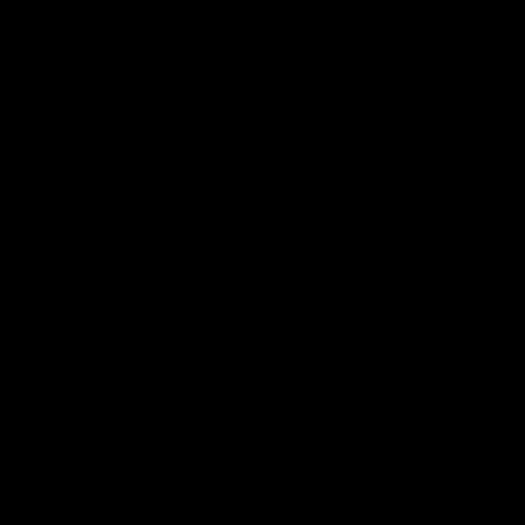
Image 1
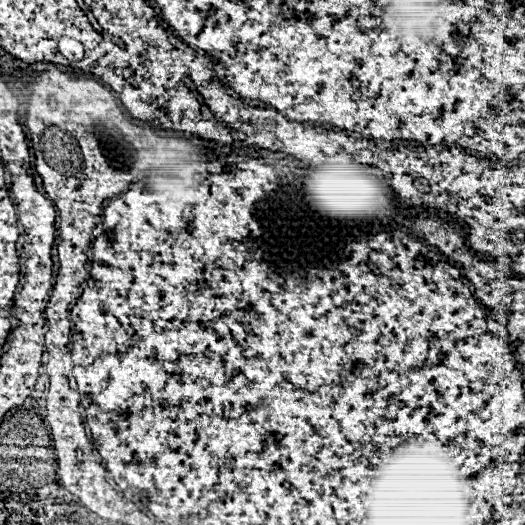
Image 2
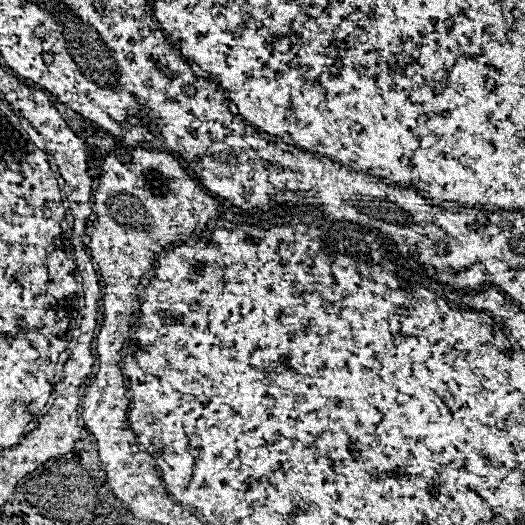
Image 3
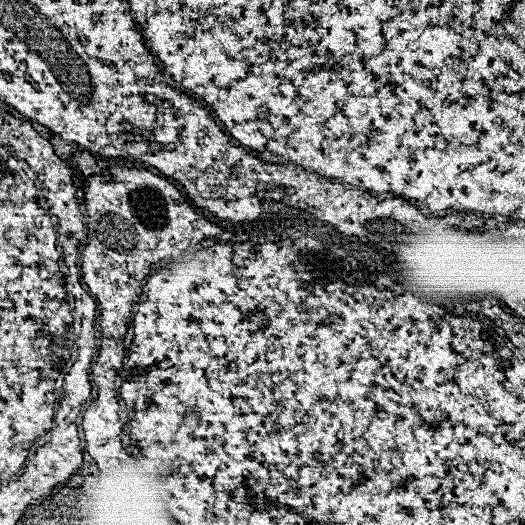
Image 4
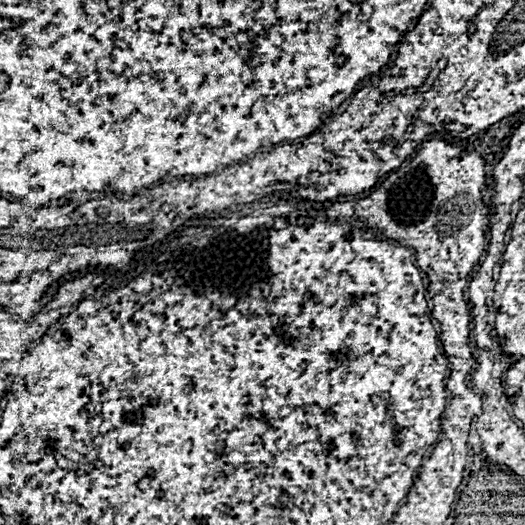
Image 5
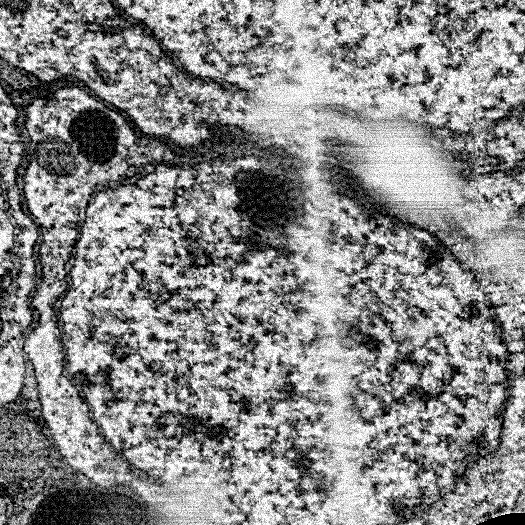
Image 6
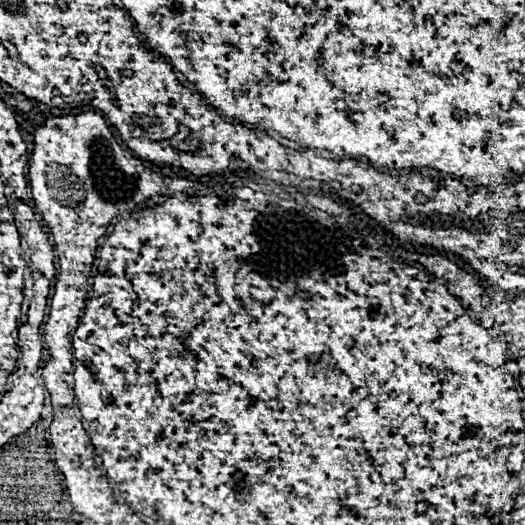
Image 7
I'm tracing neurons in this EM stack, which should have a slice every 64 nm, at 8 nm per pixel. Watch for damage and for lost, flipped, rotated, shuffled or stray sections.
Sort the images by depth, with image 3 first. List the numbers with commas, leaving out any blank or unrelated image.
3, 4, 6, 5, 7, 2

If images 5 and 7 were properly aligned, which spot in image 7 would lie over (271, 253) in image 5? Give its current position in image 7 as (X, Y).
(252, 235)

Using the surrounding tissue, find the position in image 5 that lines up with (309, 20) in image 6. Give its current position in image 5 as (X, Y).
(190, 97)

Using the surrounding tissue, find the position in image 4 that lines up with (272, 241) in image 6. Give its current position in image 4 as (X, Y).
(328, 311)

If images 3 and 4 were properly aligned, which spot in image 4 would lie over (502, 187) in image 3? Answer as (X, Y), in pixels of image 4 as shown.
(495, 198)

